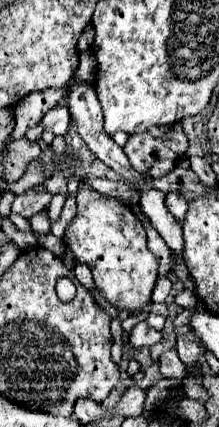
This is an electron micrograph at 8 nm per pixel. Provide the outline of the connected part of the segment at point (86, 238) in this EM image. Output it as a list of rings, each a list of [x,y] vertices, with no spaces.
[[[84,184],[78,188],[76,202],[76,216],[66,230],[66,238],[76,260],[90,266],[94,284],[108,302],[118,310],[136,312],[140,306],[150,302],[150,294],[158,278],[158,262],[146,244],[146,232],[140,220],[124,202],[104,198]]]

